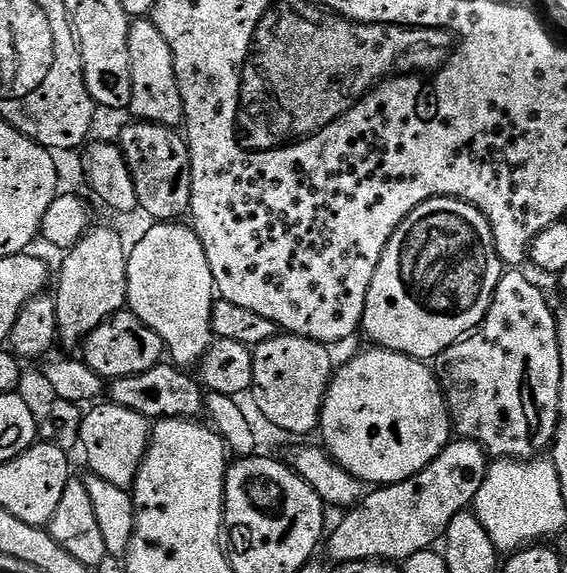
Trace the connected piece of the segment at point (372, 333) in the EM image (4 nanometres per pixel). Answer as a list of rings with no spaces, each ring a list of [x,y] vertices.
[[[439,197],[424,201],[416,209],[412,209],[412,213],[408,213],[408,217],[396,229],[396,233],[392,233],[392,237],[380,257],[380,265],[376,265],[376,273],[372,277],[372,285],[368,289],[368,297],[364,305],[361,334],[363,336],[366,334],[371,339],[369,342],[373,346],[383,347],[386,351],[411,355],[413,359],[433,361],[438,358],[440,353],[444,353],[444,349],[448,349],[453,343],[459,343],[467,335],[477,331],[488,313],[490,302],[493,301],[496,293],[496,285],[502,280],[503,274],[504,264],[501,257],[498,256],[498,250],[494,244],[494,234],[488,225],[488,217],[484,217],[484,213],[480,213],[480,209],[476,209],[471,203],[466,203],[463,199]]]

